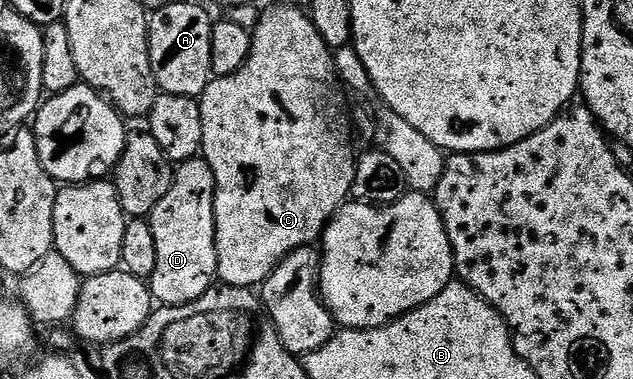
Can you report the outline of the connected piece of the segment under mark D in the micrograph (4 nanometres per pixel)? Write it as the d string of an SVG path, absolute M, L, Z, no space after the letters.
M198 156L180 163L173 171L173 183L167 192L167 196L163 196L163 200L159 200L159 204L155 204L153 213L149 215L147 221L151 232L155 236L155 272L151 279L151 293L161 306L182 306L183 304L191 304L195 300L199 300L199 296L203 296L218 281L217 277L217 233L215 232L215 176L211 172L211 168L207 165L204 157Z

